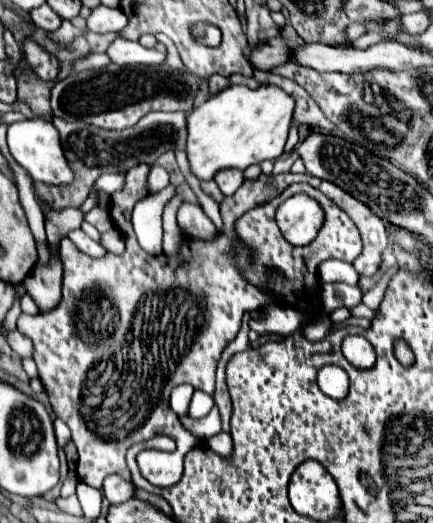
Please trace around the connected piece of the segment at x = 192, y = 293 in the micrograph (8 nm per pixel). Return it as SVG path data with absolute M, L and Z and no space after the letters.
M137 164L135 168L131 168L127 172L127 178L125 178L125 188L121 192L115 192L113 194L113 204L111 204L111 216L113 216L113 222L119 224L123 236L125 236L125 242L127 242L127 248L121 256L115 256L111 252L107 252L103 258L91 258L91 256L85 256L81 250L77 250L77 246L73 242L69 242L69 238L63 238L61 240L61 262L63 262L63 298L61 302L51 310L51 312L39 312L39 314L21 314L17 318L17 330L27 334L33 344L35 344L35 364L39 368L39 376L41 376L41 382L49 394L49 400L51 400L51 406L57 414L57 418L61 418L69 428L71 428L71 438L77 446L77 452L79 452L79 462L77 462L77 474L79 474L79 480L89 484L89 486L101 486L105 476L109 474L119 474L123 478L129 478L129 470L127 470L127 464L125 464L125 450L135 444L135 442L143 442L155 434L167 434L176 442L177 448L175 452L161 452L161 450L143 450L139 456L137 456L137 464L139 464L139 470L141 474L155 486L173 486L175 482L179 482L181 474L183 474L183 456L195 448L198 443L198 439L179 422L179 418L175 416L175 412L171 412L169 408L169 394L175 386L179 384L193 384L193 388L197 390L211 390L213 394L213 384L215 384L215 368L217 368L217 360L223 352L223 348L229 344L229 340L233 340L239 332L239 326L241 326L241 316L245 310L260 310L264 308L269 308L269 306L275 306L277 300L275 296L271 296L267 292L267 288L263 286L255 286L251 284L243 274L245 274L245 268L249 268L252 264L252 251L239 240L239 236L235 234L233 226L235 226L235 220L239 216L243 216L245 212L249 212L251 208L267 202L267 200L273 200L277 196L277 182L275 182L275 176L265 176L261 174L259 178L255 180L245 180L243 186L229 198L225 198L221 202L221 216L223 216L223 222L225 222L225 228L223 232L219 232L219 236L211 242L203 242L203 240L191 240L191 238L185 238L183 240L183 246L179 250L179 256L173 258L173 264L171 264L171 258L165 256L165 254L159 254L159 256L151 256L147 252L143 252L143 248L137 244L137 238L131 230L131 206L135 206L137 200L141 200L143 196L149 194L147 190L147 172L149 172L149 164Z

